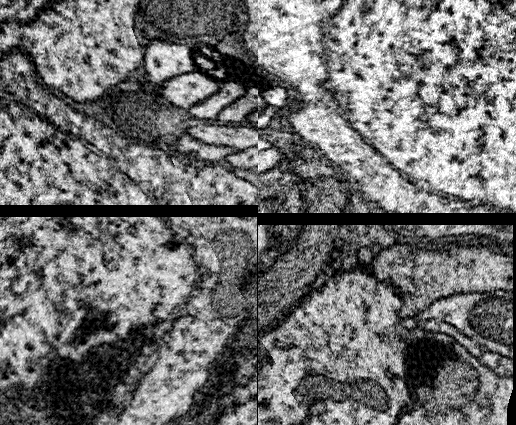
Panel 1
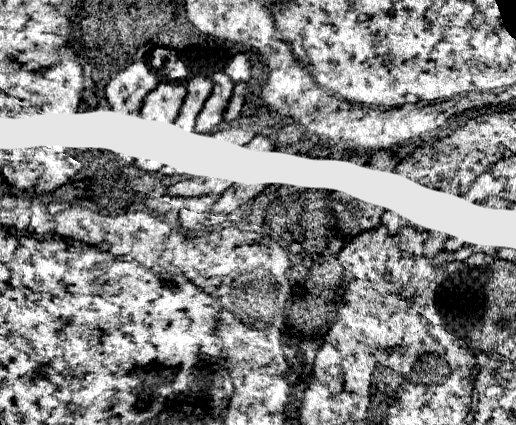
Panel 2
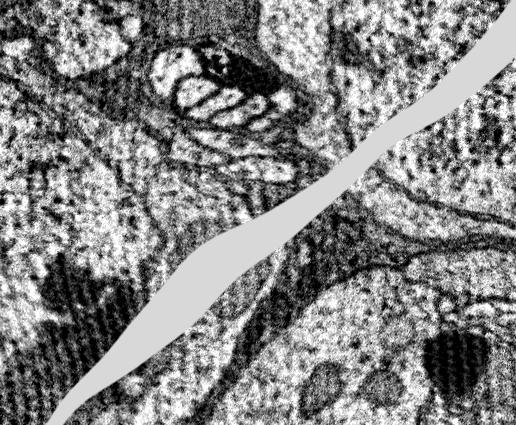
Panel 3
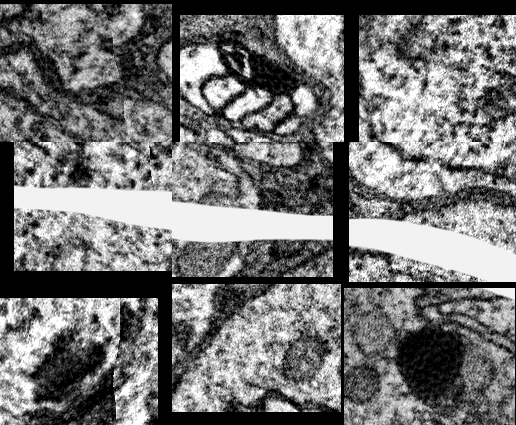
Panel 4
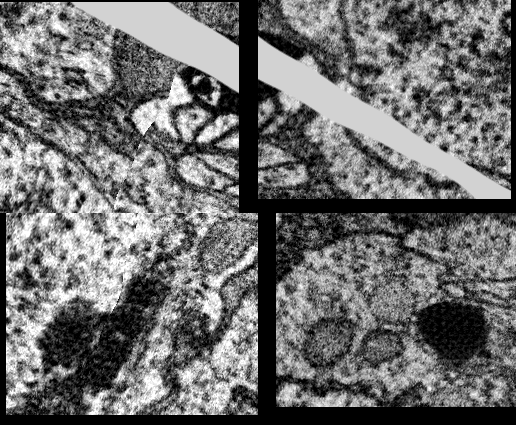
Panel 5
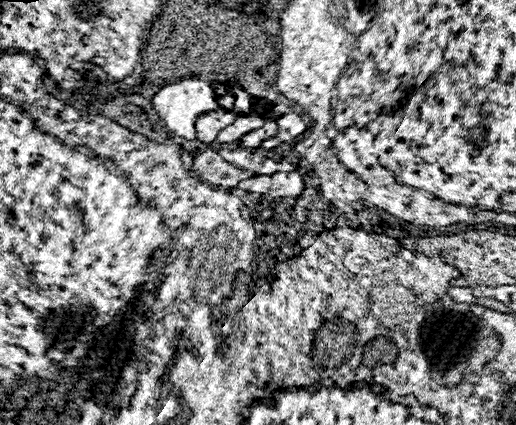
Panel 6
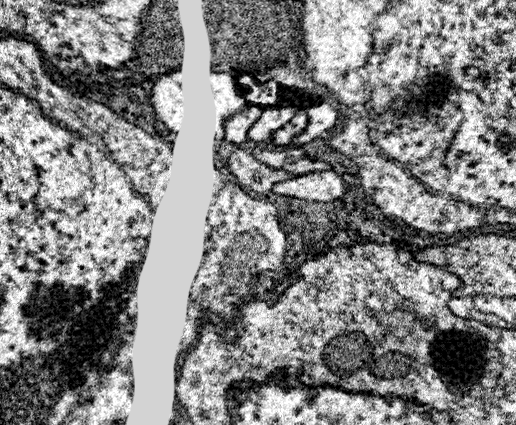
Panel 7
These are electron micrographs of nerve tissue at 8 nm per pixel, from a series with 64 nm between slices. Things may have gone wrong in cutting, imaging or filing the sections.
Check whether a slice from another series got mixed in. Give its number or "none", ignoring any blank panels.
none

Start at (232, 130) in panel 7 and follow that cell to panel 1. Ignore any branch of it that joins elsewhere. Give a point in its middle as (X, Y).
(185, 91)

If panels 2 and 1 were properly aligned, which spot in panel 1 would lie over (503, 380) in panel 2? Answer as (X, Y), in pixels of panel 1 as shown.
(421, 424)

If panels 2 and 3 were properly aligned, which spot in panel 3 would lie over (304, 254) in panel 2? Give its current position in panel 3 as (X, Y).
(302, 253)

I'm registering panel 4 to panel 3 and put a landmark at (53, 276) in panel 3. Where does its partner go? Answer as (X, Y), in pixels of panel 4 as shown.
(53, 358)

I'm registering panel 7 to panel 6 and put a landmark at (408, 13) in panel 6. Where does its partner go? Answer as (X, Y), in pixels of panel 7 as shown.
(431, 3)

